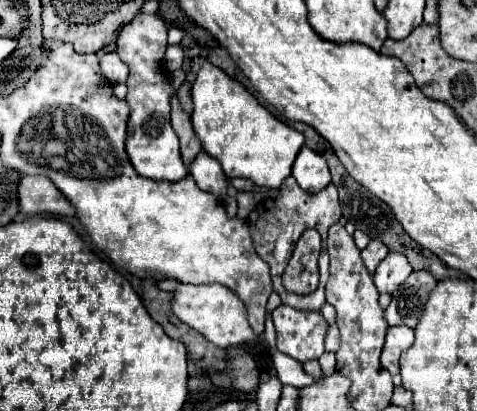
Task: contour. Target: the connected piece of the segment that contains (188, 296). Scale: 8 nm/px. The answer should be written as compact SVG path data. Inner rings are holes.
M178 285L174 289L172 299L174 315L202 333L216 347L232 347L242 343L252 343L256 339L254 331L250 331L250 323L246 319L246 309L240 299L222 285Z

